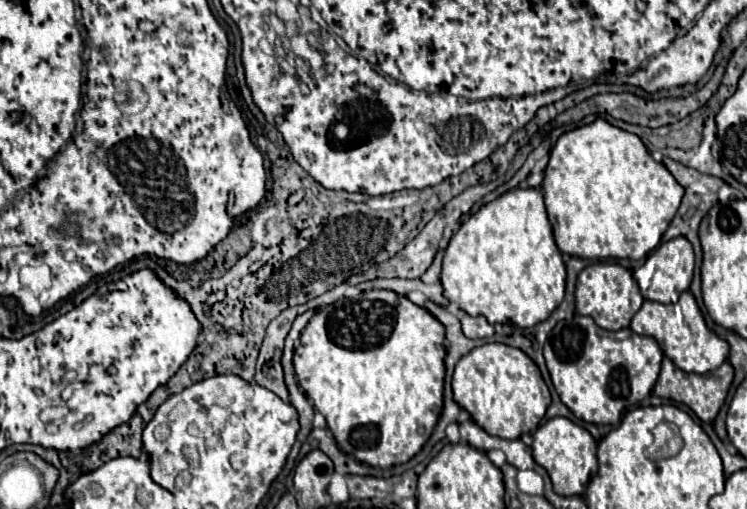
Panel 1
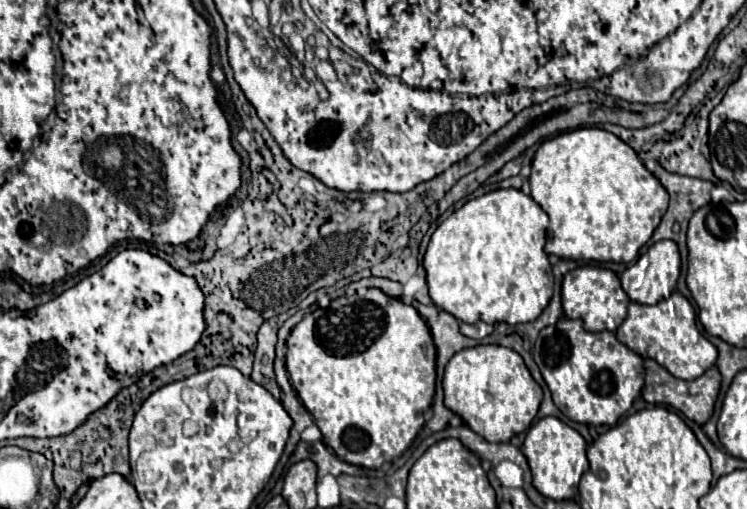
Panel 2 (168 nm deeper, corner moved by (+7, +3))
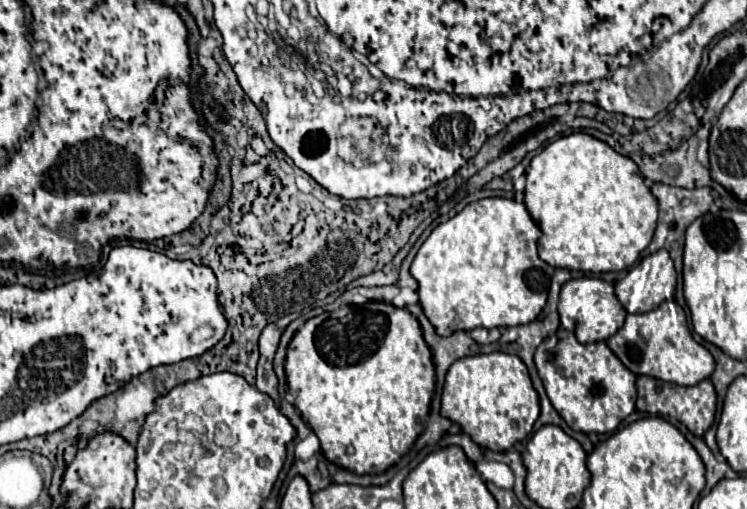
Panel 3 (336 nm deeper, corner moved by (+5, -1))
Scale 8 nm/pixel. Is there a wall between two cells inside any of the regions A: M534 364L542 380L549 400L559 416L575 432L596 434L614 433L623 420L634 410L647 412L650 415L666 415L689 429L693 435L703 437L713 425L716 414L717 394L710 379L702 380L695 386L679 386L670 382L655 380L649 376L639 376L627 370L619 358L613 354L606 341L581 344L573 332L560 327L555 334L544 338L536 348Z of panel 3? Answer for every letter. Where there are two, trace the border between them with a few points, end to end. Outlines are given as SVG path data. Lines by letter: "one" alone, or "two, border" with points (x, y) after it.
A: two, border (637, 377), (635, 379), (636, 408)

